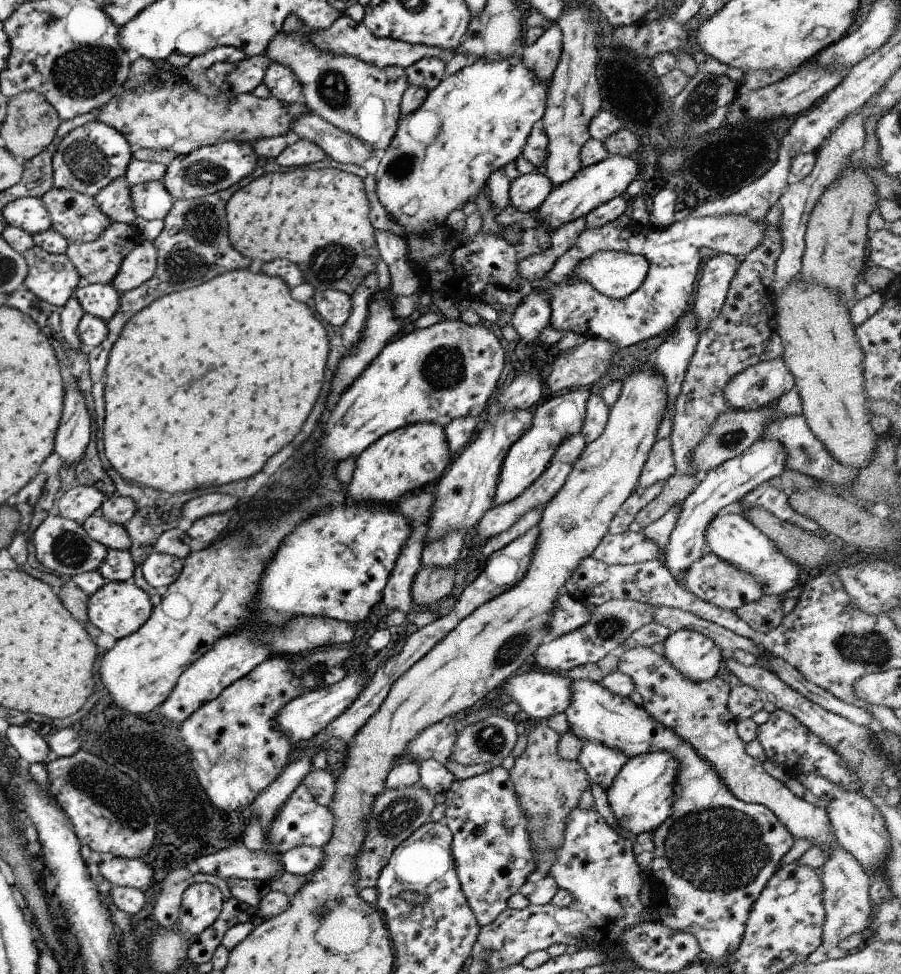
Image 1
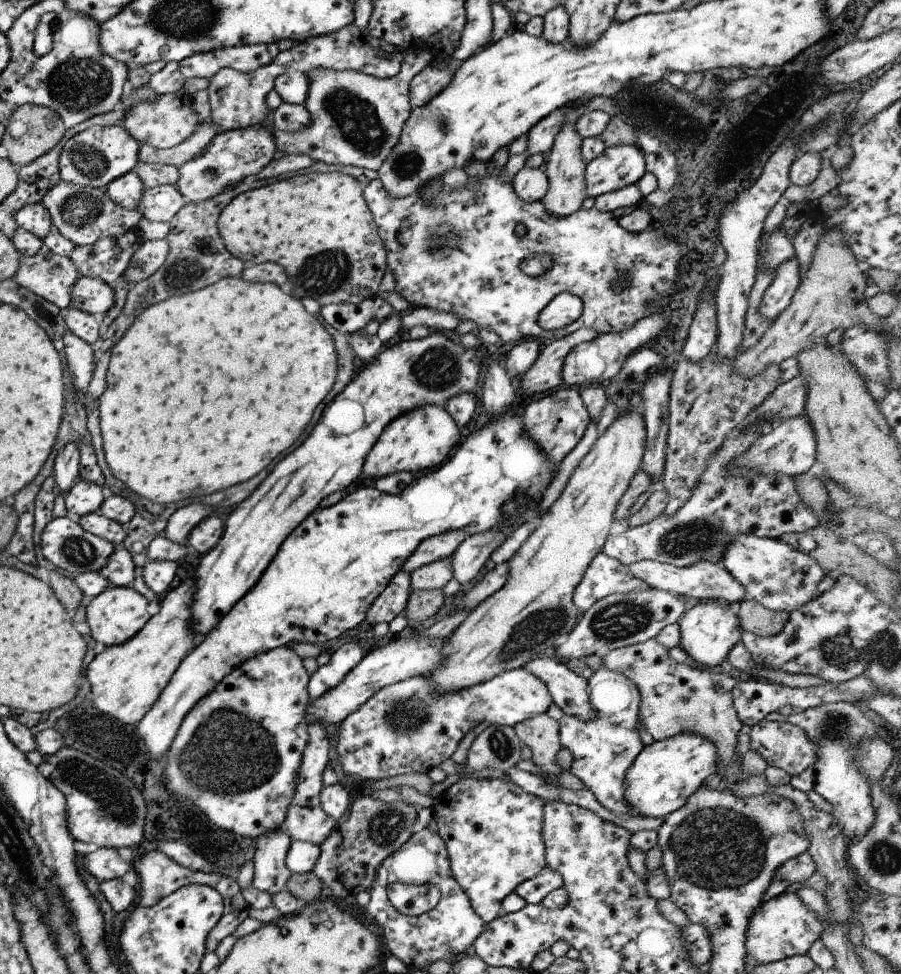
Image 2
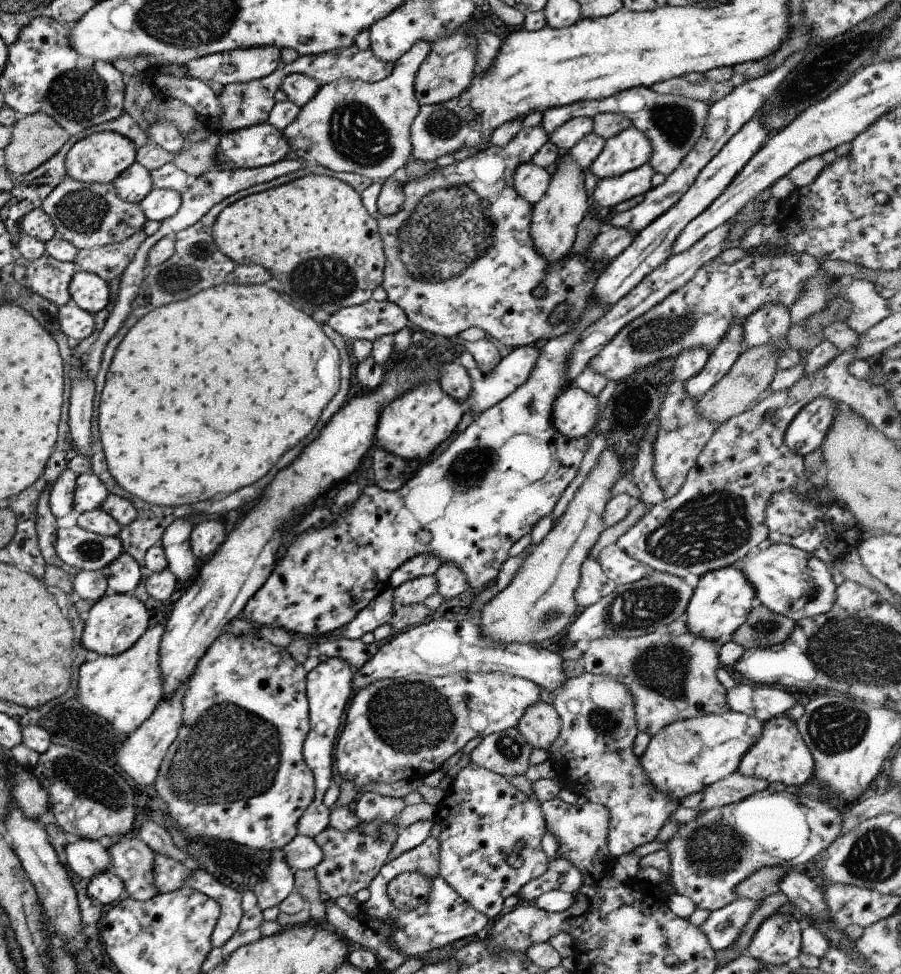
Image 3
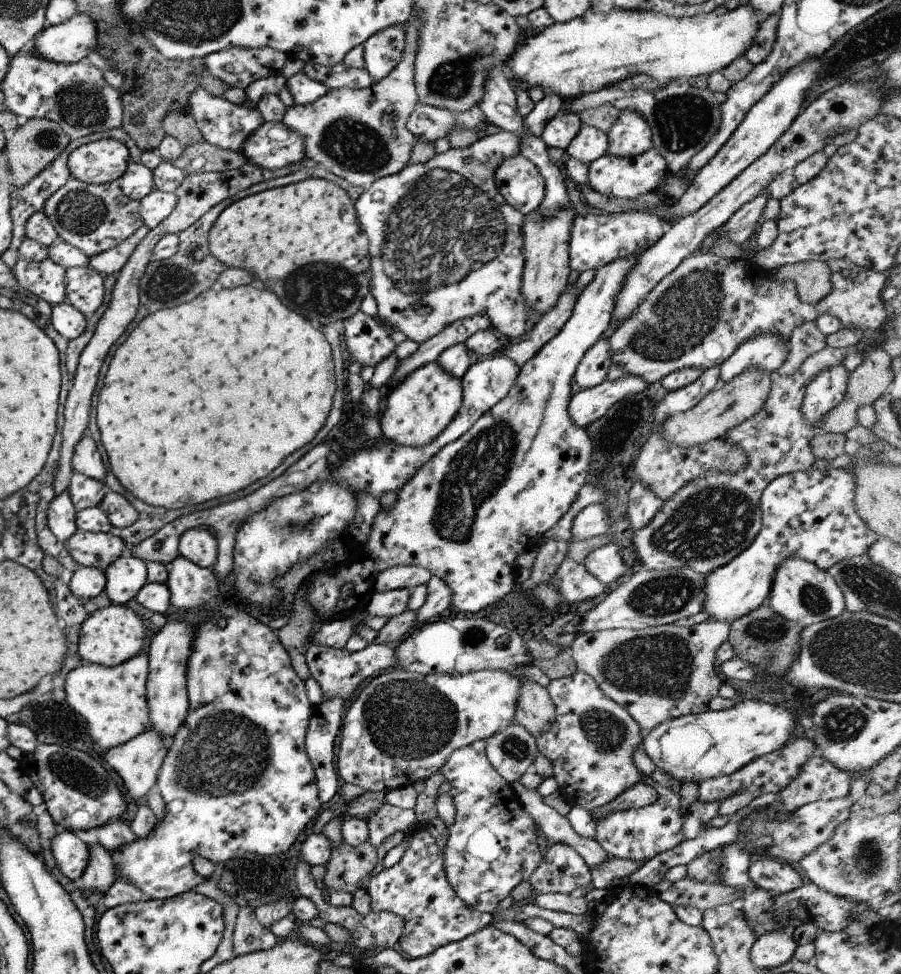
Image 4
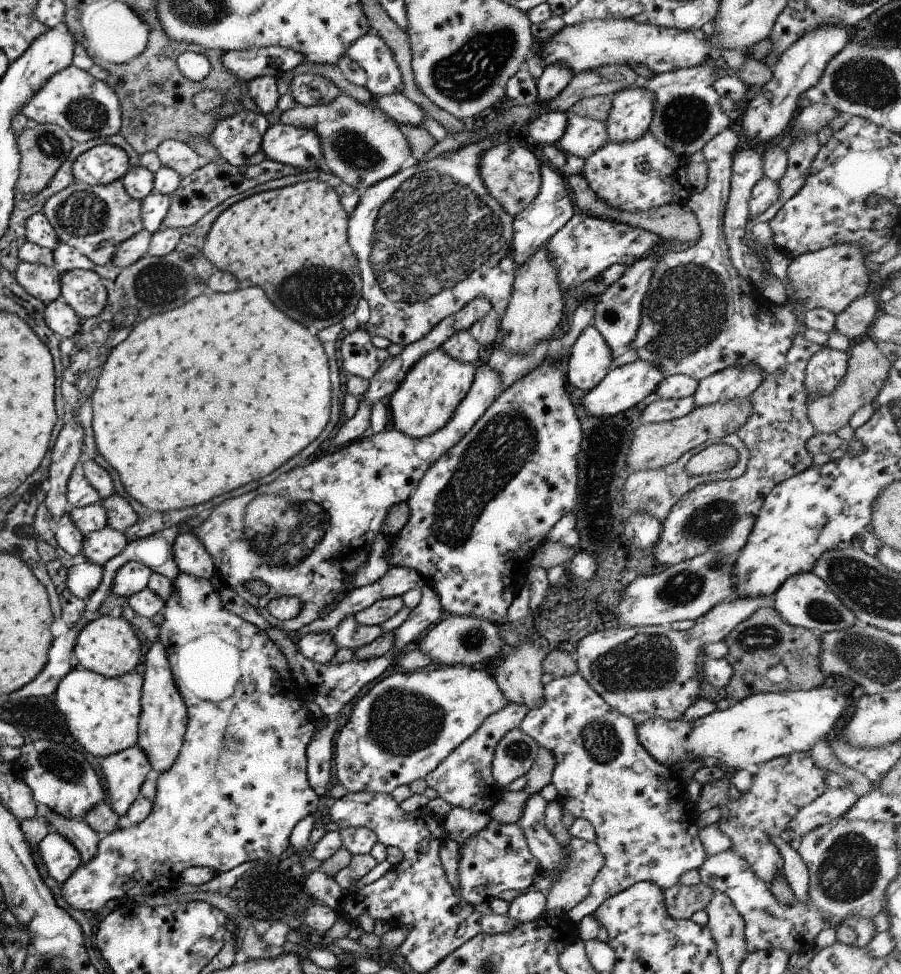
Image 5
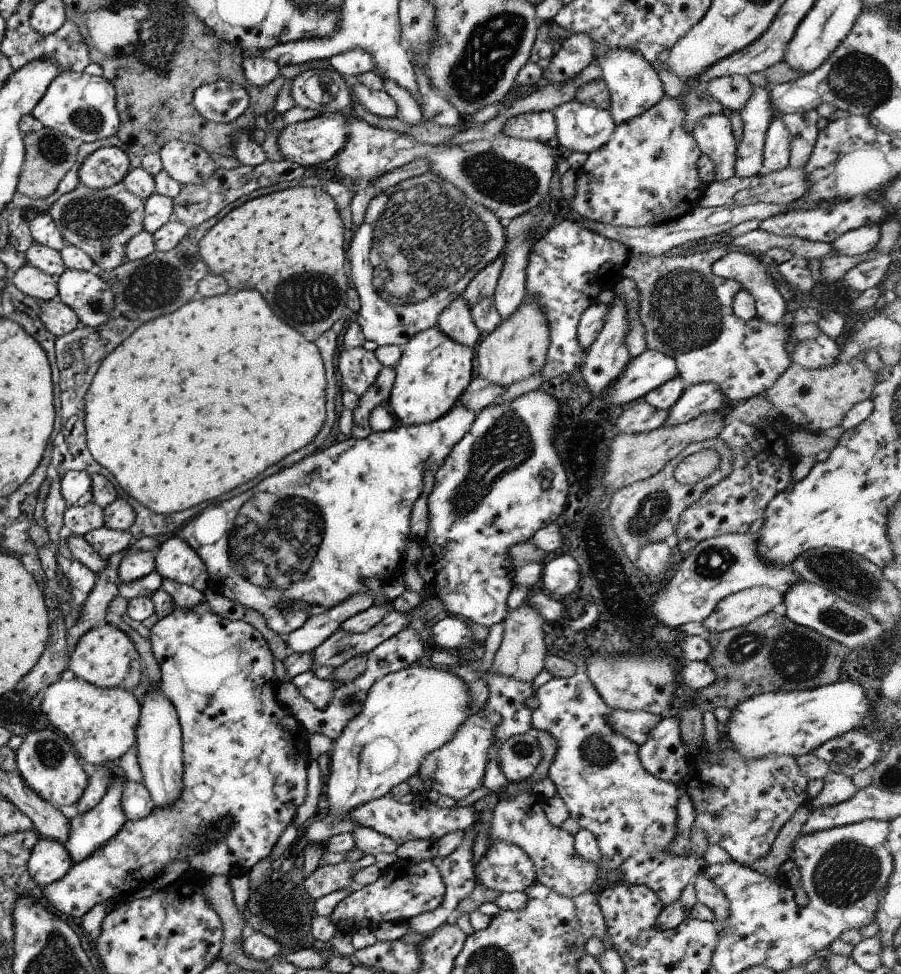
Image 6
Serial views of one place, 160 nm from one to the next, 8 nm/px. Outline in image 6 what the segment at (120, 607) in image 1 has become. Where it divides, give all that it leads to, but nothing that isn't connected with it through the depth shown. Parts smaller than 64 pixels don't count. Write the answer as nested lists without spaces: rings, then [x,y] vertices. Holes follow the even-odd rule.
[[[104,623],[103,626],[89,629],[78,638],[73,652],[67,657],[67,668],[75,677],[89,684],[106,689],[121,687],[131,691],[137,686],[141,674],[139,658],[124,630]]]

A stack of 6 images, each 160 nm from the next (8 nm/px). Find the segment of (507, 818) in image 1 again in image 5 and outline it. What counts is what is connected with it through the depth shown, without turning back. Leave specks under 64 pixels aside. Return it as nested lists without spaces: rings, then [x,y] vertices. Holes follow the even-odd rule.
[[[507,703],[507,705],[501,707],[501,710],[490,714],[469,738],[466,738],[457,748],[454,748],[441,760],[435,770],[425,776],[426,786],[433,788],[437,792],[437,796],[445,800],[451,807],[487,814],[498,801],[499,796],[503,794],[491,774],[495,745],[509,730],[518,728],[527,711],[523,705]],[[490,818],[480,831],[462,842],[458,852],[456,873],[459,894],[471,905],[488,904],[503,890],[524,892],[532,887],[539,870],[538,860],[529,852],[525,835],[517,823],[501,824]]]

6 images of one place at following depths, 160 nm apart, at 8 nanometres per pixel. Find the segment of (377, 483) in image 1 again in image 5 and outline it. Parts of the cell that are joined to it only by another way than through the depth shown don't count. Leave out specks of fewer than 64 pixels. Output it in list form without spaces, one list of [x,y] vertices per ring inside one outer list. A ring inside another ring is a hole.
[[[440,348],[422,356],[408,371],[400,385],[390,394],[389,428],[418,439],[439,430],[451,418],[456,406],[469,390],[476,364],[462,363]]]

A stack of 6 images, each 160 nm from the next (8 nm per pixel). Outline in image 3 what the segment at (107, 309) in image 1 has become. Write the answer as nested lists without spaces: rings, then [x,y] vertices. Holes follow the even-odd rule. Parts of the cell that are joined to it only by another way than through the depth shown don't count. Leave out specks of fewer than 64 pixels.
[[[76,270],[73,273],[68,293],[75,305],[92,315],[105,308],[109,300],[107,283],[96,274],[87,271]]]

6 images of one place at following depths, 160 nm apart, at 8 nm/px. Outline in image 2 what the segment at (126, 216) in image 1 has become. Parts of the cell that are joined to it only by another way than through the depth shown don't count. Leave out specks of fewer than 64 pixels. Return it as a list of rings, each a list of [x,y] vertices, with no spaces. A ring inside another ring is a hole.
[[[134,170],[112,180],[103,188],[107,198],[110,198],[115,205],[127,210],[136,208],[144,189]]]

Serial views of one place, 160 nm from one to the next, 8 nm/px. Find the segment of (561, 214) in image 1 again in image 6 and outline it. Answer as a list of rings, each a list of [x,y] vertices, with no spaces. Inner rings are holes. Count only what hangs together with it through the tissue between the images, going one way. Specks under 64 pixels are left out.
[[[605,48],[605,55],[594,58],[600,66],[603,82],[610,94],[609,114],[613,122],[621,125],[649,110],[664,95],[663,87],[649,63],[639,53],[629,49]]]

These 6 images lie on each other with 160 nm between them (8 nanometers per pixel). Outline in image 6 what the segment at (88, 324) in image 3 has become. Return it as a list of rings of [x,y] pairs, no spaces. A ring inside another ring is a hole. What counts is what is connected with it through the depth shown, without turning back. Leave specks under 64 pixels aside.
[[[58,298],[39,302],[39,320],[43,326],[54,336],[70,333],[80,325],[77,315]]]

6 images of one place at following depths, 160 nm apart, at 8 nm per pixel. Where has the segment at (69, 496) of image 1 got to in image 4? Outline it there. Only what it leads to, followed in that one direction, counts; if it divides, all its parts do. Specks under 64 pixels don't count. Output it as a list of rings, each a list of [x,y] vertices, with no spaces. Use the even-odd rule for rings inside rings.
[[[81,473],[74,474],[66,488],[75,512],[89,507],[97,507],[103,498],[103,482],[87,478]]]

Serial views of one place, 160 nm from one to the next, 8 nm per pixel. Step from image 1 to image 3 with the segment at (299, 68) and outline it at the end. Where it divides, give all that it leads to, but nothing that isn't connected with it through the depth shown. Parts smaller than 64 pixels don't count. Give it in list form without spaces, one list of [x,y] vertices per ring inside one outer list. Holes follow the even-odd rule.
[[[419,41],[402,54],[393,65],[391,74],[380,81],[368,83],[359,79],[340,78],[321,85],[299,109],[298,115],[283,130],[283,138],[291,155],[307,162],[329,168],[331,172],[355,172],[369,180],[387,178],[408,161],[410,153],[409,127],[420,105],[414,95],[414,78],[418,66],[425,60],[430,44]]]

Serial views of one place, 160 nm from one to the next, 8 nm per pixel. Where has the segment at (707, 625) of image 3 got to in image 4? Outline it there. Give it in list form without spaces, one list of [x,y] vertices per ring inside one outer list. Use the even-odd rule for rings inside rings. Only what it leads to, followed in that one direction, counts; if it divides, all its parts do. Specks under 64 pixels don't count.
[[[807,469],[778,476],[762,490],[760,496],[761,528],[753,542],[727,564],[717,567],[704,578],[701,598],[701,612],[710,621],[730,623],[755,610],[767,600],[772,574],[777,565],[787,557],[799,557],[816,564],[826,571],[836,562],[846,558],[865,555],[869,545],[879,538],[857,516],[853,504],[854,480],[852,471],[846,469],[824,469],[821,471]]]

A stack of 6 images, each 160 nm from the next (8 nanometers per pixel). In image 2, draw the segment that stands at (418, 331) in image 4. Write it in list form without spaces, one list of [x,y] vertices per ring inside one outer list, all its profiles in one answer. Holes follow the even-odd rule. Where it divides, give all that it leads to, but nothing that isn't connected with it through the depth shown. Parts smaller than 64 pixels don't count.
[[[490,167],[488,169],[487,176],[483,178],[479,184],[473,184],[469,181],[469,179],[467,179],[466,185],[463,188],[446,193],[441,191],[435,199],[432,199],[428,203],[426,203],[417,193],[401,198],[392,196],[381,186],[381,182],[379,182],[377,178],[369,181],[362,189],[362,195],[364,201],[366,202],[366,207],[369,209],[376,226],[377,236],[382,240],[382,245],[384,246],[386,252],[386,266],[392,270],[395,278],[396,284],[394,290],[405,298],[410,307],[429,307],[435,310],[453,312],[453,314],[461,316],[462,321],[472,320],[475,322],[475,331],[480,328],[486,328],[498,334],[501,341],[519,342],[521,339],[536,339],[537,337],[558,340],[566,334],[582,328],[595,331],[599,335],[615,332],[620,333],[630,329],[642,318],[651,316],[655,314],[655,312],[659,312],[659,310],[655,310],[649,304],[652,301],[662,299],[665,303],[667,303],[665,304],[665,307],[671,302],[670,298],[676,292],[676,287],[678,286],[678,280],[680,277],[678,262],[685,256],[686,253],[686,246],[681,241],[678,241],[675,237],[668,237],[665,235],[661,227],[653,224],[641,232],[634,233],[626,231],[622,226],[619,226],[618,219],[613,218],[611,213],[602,213],[593,207],[587,210],[579,208],[571,214],[565,215],[564,217],[558,217],[556,214],[551,214],[548,210],[545,210],[545,207],[541,204],[541,201],[532,203],[519,201],[517,195],[513,192],[510,183],[501,184],[501,182],[499,182],[499,180],[495,177],[500,169],[491,170]],[[517,223],[521,223],[525,226],[525,235],[522,238],[516,238],[513,235],[513,228],[515,228],[515,224]],[[535,253],[550,254],[553,259],[553,266],[545,272],[545,274],[542,274],[537,278],[531,278],[525,276],[525,274],[519,270],[518,264],[526,256]],[[620,275],[627,277],[627,280],[629,280],[629,286],[627,286],[627,288],[620,294],[614,294],[611,290],[611,282],[613,282],[613,280],[617,277],[620,277]],[[559,293],[569,293],[571,295],[575,295],[582,304],[582,311],[579,316],[567,326],[553,330],[543,330],[537,325],[537,313]]]

